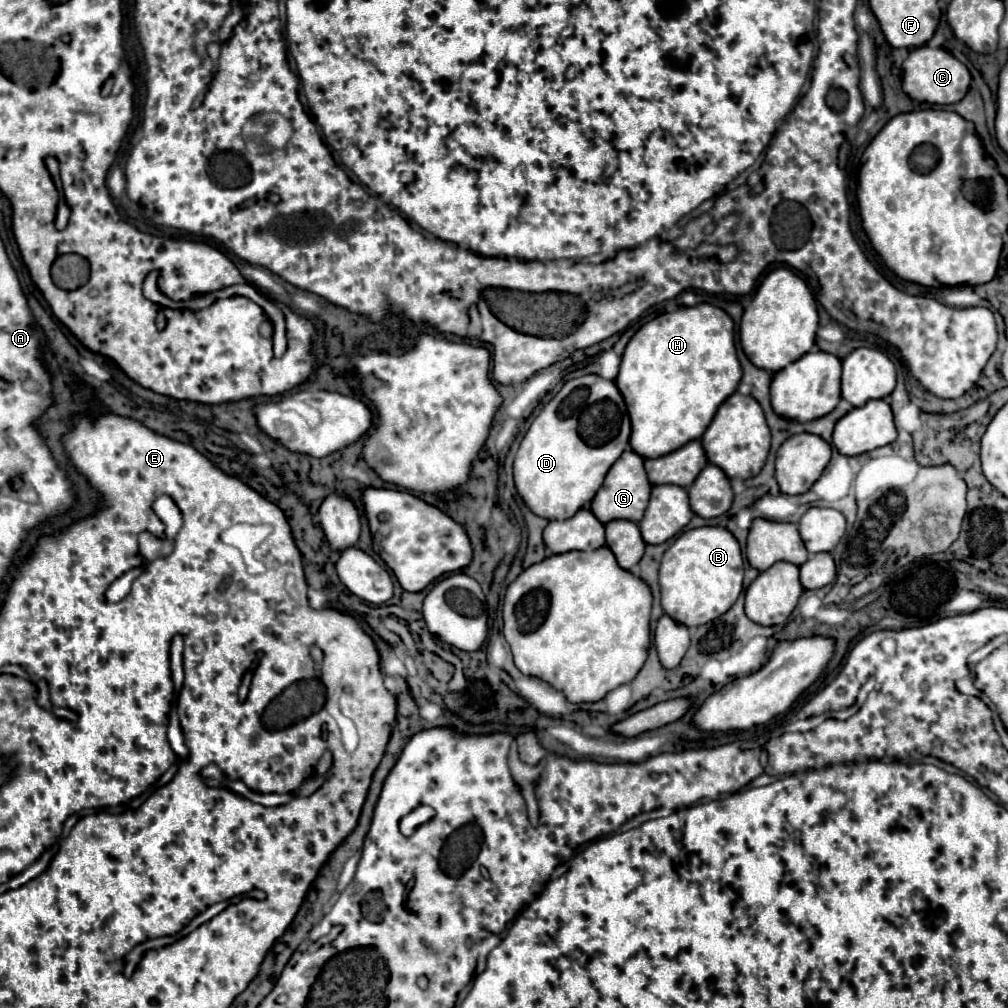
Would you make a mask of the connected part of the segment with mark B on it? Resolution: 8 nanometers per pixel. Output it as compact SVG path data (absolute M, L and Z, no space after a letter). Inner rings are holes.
M699 527L679 535L659 567L661 607L685 627L699 627L721 617L743 591L744 559L737 539L725 527Z

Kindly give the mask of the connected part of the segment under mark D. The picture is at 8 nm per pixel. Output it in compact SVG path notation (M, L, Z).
M599 375L571 379L543 407L525 433L513 463L515 487L525 505L543 519L563 521L587 507L607 471L627 449L631 423L613 381Z

